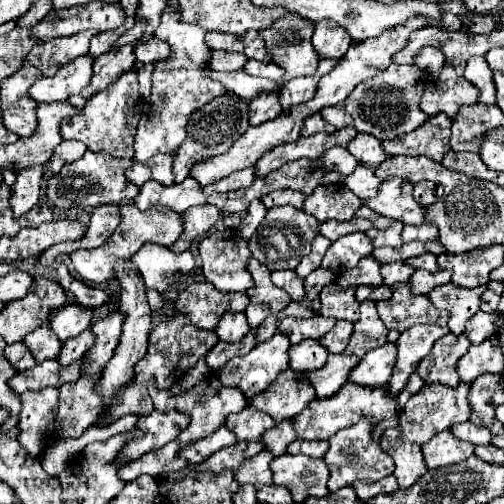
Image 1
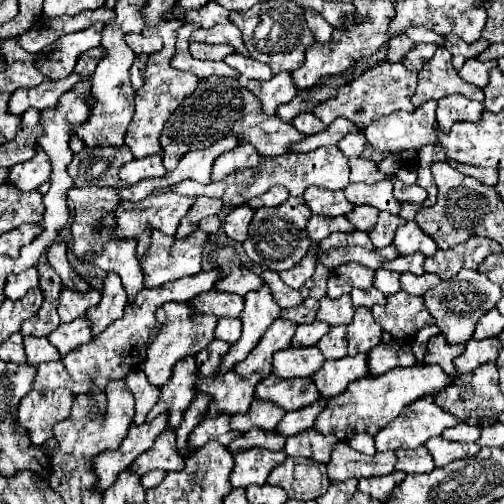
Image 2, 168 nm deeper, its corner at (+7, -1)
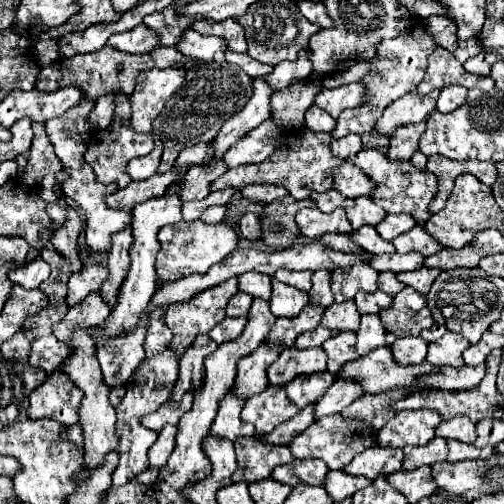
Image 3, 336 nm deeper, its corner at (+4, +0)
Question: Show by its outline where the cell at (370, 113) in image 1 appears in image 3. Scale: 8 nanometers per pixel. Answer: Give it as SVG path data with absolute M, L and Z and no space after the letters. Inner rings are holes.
M347 84L343 88L333 90L319 90L315 96L315 106L329 112L333 118L337 118L345 108L355 108L363 104L363 84Z

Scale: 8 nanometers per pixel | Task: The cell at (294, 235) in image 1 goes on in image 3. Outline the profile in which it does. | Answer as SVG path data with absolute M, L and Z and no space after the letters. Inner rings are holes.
M291 196L279 198L271 204L267 204L267 216L261 220L263 224L263 242L269 250L285 250L293 244L295 236L299 234L293 216L301 208L313 208L315 202L311 198L307 200L295 200Z

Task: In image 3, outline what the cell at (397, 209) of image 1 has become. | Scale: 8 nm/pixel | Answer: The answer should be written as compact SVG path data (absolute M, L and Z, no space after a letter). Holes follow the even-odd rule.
M345 160L341 166L333 170L333 188L339 190L347 198L371 196L373 182L353 162Z

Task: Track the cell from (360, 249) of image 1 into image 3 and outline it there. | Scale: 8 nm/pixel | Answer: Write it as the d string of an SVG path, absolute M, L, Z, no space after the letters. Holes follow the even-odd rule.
M361 226L361 228L353 234L353 238L355 238L355 242L357 242L359 246L363 246L369 254L385 254L385 252L391 254L391 252L395 252L395 246L393 246L391 242L383 240L373 226Z

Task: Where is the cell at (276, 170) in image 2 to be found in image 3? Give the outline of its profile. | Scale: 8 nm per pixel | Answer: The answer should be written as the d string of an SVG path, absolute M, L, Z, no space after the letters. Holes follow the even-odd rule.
M301 128L293 134L293 150L275 150L265 162L261 164L245 164L245 166L237 166L227 170L227 174L223 174L221 178L217 178L211 186L211 190L223 190L223 188L243 188L247 184L277 184L277 186L285 186L287 192L295 198L295 200L303 200L309 198L313 192L325 192L331 190L331 170L335 166L341 166L343 160L331 154L329 148L331 142L331 134L329 132L315 132L309 128Z

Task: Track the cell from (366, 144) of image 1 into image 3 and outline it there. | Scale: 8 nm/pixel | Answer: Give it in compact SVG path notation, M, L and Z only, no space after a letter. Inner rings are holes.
M349 134L347 138L339 138L339 140L331 140L331 152L343 160L355 156L359 150L363 150L363 144L361 144L361 138L359 134Z

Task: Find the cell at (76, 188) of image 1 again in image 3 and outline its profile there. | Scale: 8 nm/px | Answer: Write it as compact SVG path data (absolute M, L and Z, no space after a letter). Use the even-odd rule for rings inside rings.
M127 122L127 124L111 124L105 130L95 134L95 138L91 140L91 144L87 148L85 158L87 158L87 162L91 162L99 182L117 182L119 188L123 188L123 186L131 184L131 176L127 174L129 160L149 154L153 150L153 142L155 142L153 134L137 134L131 128L131 122Z

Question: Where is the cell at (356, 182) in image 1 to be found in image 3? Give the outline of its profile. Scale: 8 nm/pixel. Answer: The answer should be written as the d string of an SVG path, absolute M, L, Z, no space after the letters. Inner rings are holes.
M361 150L351 158L375 184L373 198L375 202L391 202L391 212L393 214L411 214L417 218L417 222L427 222L431 218L429 204L437 194L437 176L429 170L419 170L413 166L411 160L401 162L401 160L389 160L383 152L379 150Z

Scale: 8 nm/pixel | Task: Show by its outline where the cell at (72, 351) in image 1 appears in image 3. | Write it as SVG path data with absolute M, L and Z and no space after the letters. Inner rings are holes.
M97 290L97 292L91 292L79 304L71 306L69 312L65 314L65 318L53 326L53 334L59 340L67 342L67 338L71 336L71 330L75 330L79 326L89 328L89 326L103 324L107 316L109 316L109 304L101 298L101 292Z

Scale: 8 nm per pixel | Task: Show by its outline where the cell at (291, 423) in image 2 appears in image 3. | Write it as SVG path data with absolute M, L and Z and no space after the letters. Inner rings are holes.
M339 378L325 394L323 398L315 404L315 414L317 418L327 416L327 414L335 414L341 412L343 408L347 408L351 402L355 402L359 396L363 396L363 388L357 380L353 378Z

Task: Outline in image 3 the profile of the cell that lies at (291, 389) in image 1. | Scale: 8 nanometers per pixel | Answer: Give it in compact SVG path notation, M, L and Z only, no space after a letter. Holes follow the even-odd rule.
M325 370L325 372L311 374L311 376L299 376L283 388L287 390L287 396L291 398L291 402L295 402L299 408L303 408L307 404L317 402L335 380L337 380L337 376Z

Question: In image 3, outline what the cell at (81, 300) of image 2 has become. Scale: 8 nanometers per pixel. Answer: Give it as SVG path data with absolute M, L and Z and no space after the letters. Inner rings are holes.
M97 264L81 268L77 274L73 274L67 284L69 286L69 292L67 292L69 306L75 306L77 302L81 302L91 290L99 290L105 278L107 278L107 268L97 266Z

